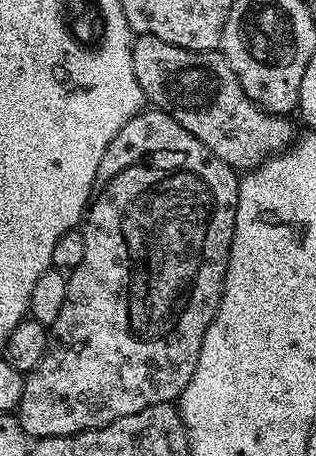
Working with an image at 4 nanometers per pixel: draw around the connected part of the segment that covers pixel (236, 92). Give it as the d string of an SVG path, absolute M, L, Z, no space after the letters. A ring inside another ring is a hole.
M140 33L135 36L132 47L132 71L136 71L136 83L140 83L143 98L149 104L151 101L155 110L176 119L176 123L180 123L184 131L200 139L204 147L208 147L225 165L235 171L257 169L274 154L289 149L295 140L294 125L289 121L291 118L260 108L244 91L240 79L221 52L193 53L190 49L164 43L164 39L156 39L156 35Z

